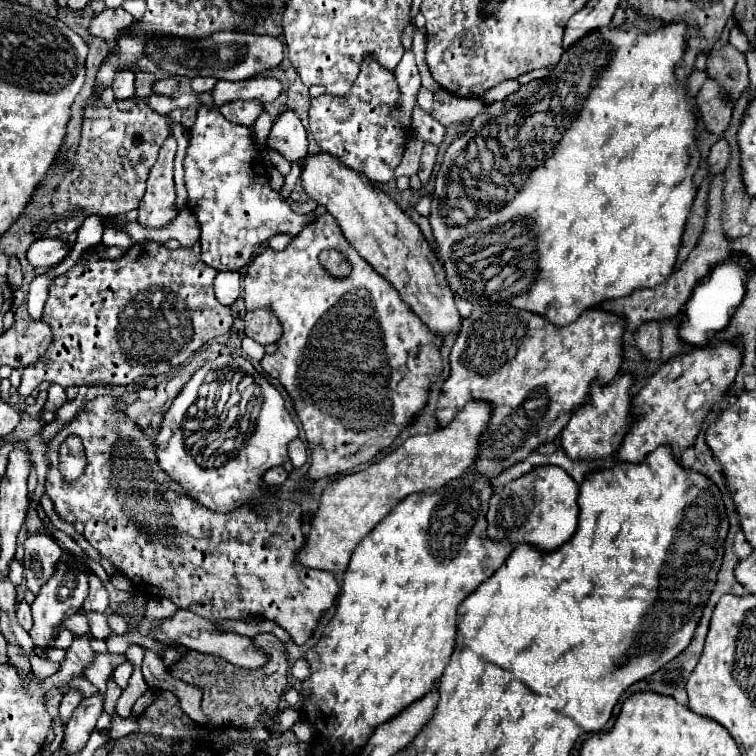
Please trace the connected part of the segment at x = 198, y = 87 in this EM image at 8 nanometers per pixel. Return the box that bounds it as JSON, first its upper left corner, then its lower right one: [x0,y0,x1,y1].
[191,78,215,94]

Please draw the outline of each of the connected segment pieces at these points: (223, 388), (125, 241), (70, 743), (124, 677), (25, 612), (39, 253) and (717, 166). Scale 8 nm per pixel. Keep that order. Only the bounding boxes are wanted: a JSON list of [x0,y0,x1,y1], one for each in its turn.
[[155,356,297,512],[101,226,133,250],[63,692,103,754],[113,662,133,688],[17,600,33,632],[27,238,69,268],[709,138,731,174]]

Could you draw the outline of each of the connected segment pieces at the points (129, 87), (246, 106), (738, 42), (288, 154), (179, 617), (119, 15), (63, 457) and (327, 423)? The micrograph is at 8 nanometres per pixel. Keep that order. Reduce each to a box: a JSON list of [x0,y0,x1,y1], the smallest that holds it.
[[113,72,135,100],[219,100,263,126],[731,28,749,52],[267,108,307,162],[159,610,265,670],[89,8,135,42],[59,434,87,482],[243,212,443,488]]

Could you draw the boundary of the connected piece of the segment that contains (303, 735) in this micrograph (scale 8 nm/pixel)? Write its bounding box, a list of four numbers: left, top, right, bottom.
[293,722,315,742]

